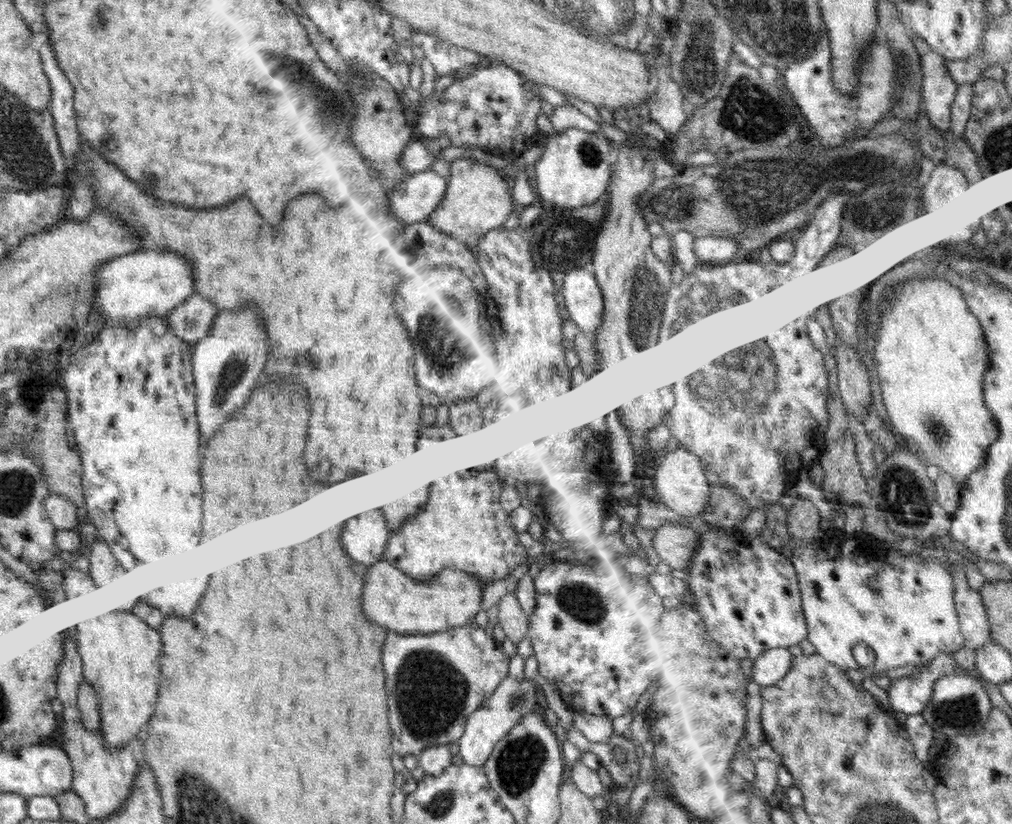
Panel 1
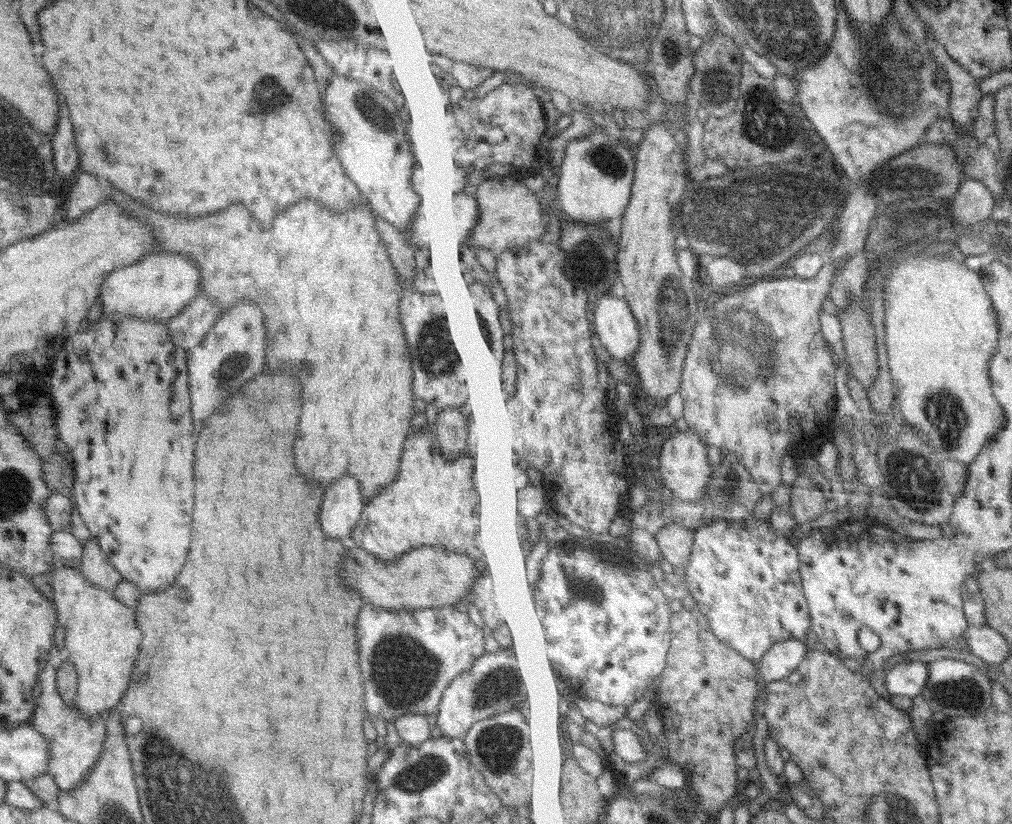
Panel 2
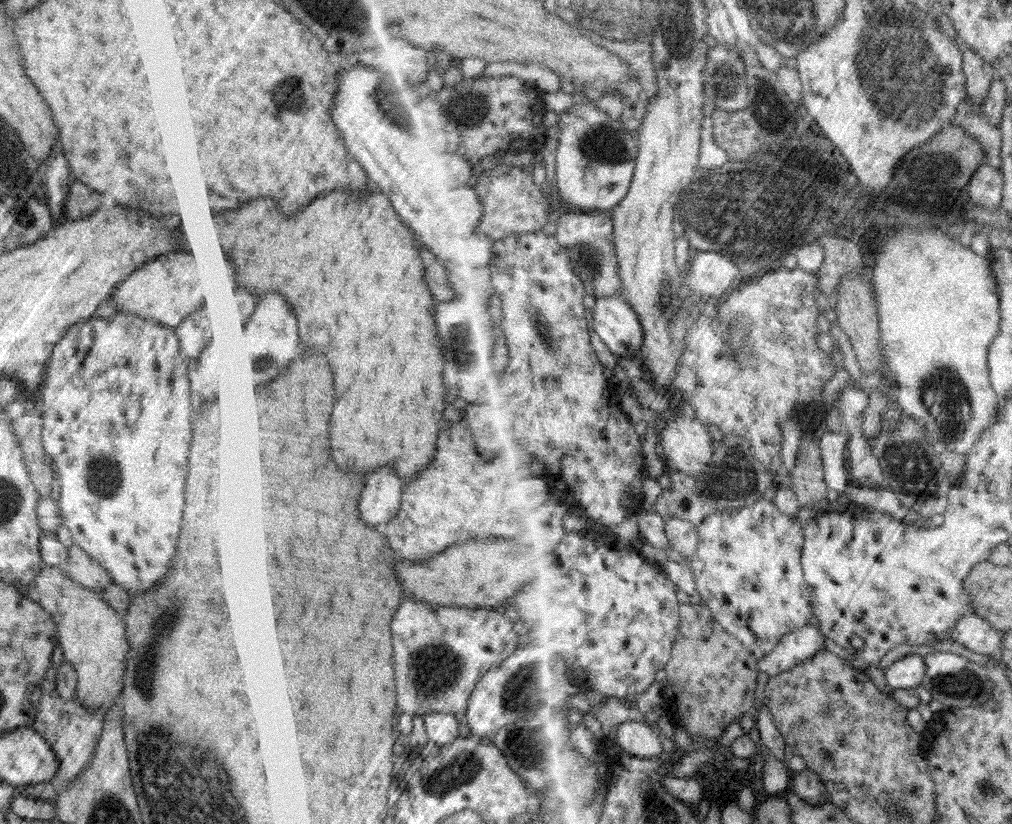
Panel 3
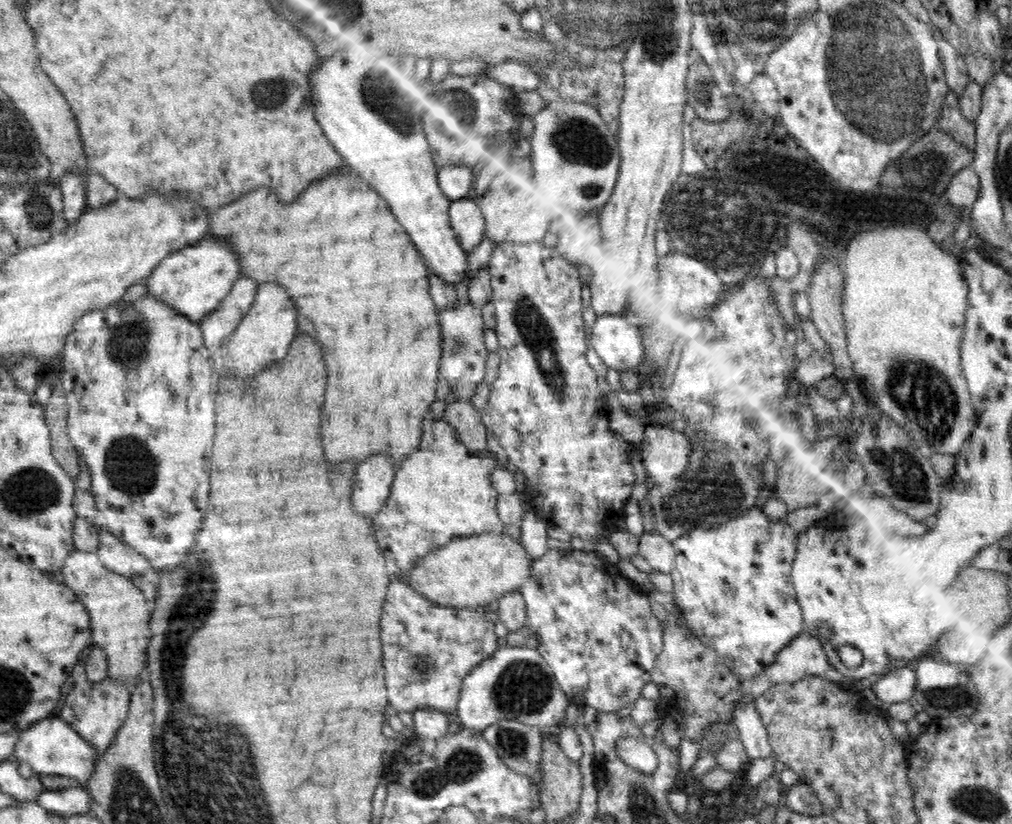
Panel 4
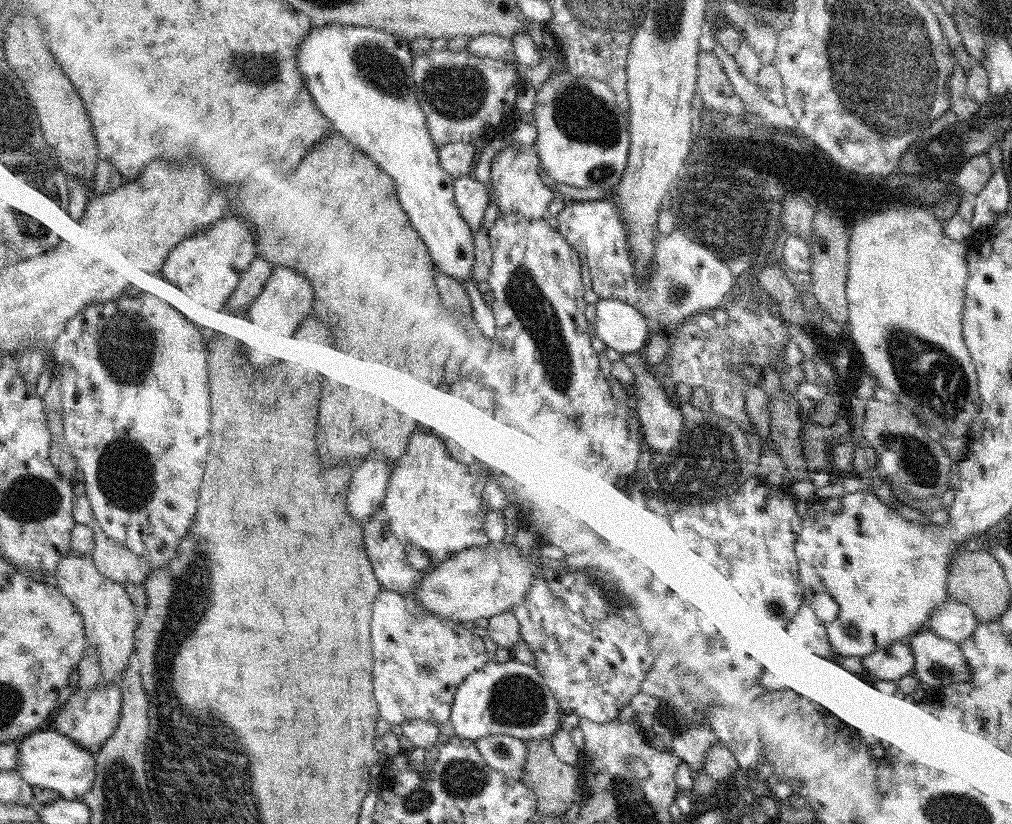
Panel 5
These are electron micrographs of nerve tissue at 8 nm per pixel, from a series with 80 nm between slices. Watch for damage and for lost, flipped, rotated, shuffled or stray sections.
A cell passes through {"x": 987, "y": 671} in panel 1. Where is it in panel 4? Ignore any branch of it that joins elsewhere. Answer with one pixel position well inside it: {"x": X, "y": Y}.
{"x": 964, "y": 643}

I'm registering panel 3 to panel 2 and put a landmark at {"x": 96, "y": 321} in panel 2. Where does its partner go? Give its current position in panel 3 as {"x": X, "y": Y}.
{"x": 95, "y": 329}

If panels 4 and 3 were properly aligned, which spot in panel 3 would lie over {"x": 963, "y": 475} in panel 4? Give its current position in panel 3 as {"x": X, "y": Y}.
{"x": 975, "y": 470}

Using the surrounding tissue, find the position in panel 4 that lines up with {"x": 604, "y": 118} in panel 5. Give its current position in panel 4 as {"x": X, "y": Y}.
{"x": 595, "y": 134}

